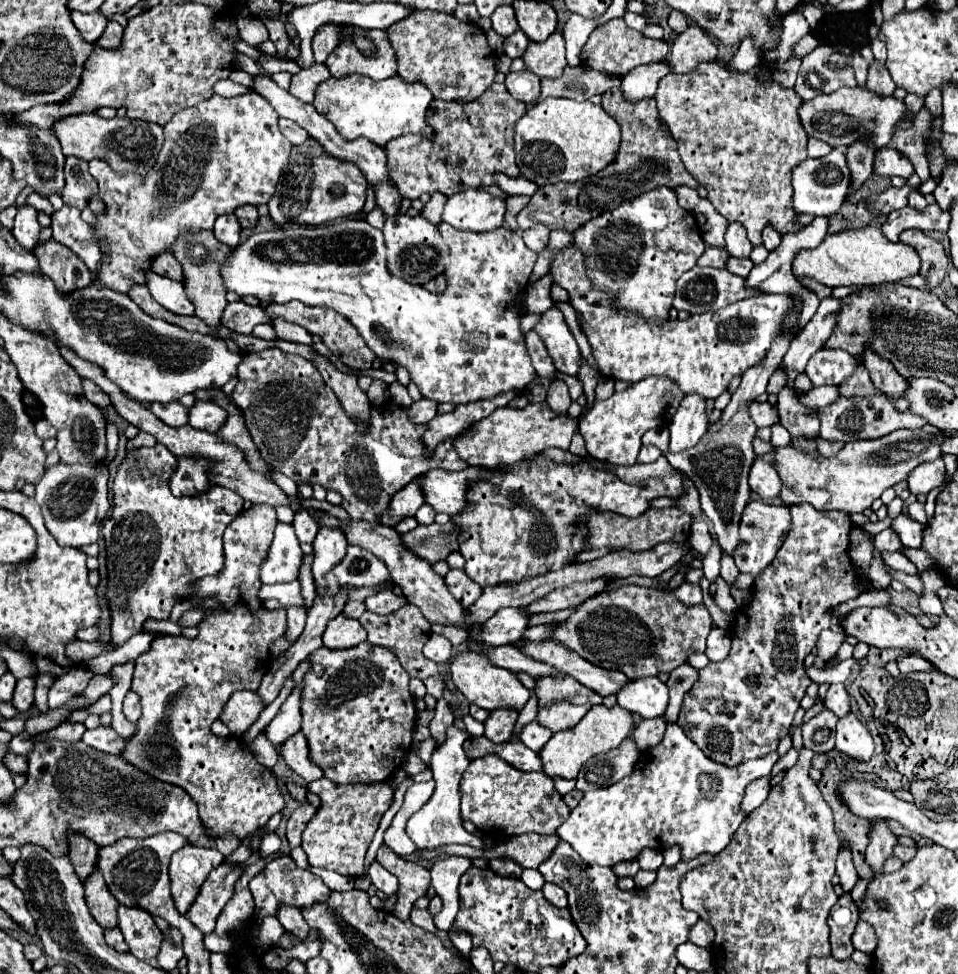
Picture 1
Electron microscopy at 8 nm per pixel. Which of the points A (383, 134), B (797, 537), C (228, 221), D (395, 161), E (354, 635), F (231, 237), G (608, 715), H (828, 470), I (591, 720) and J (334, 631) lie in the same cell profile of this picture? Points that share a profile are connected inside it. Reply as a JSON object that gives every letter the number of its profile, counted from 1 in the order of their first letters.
{"A":1,"B":2,"C":3,"D":4,"E":5,"F":3,"G":6,"H":7,"I":6,"J":5}

